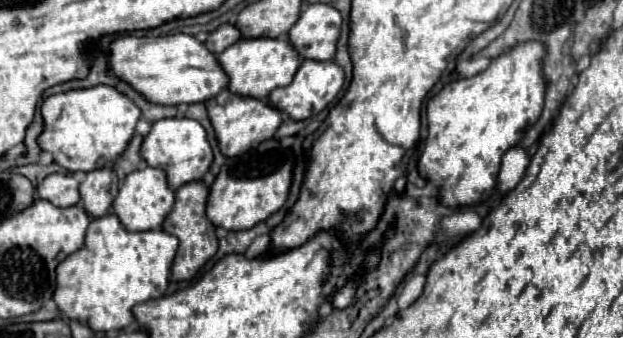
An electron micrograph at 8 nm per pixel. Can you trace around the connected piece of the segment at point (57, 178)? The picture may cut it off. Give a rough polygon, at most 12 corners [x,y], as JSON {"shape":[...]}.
{"shape":[[48,175],[38,195],[58,207],[80,203],[74,175]]}

